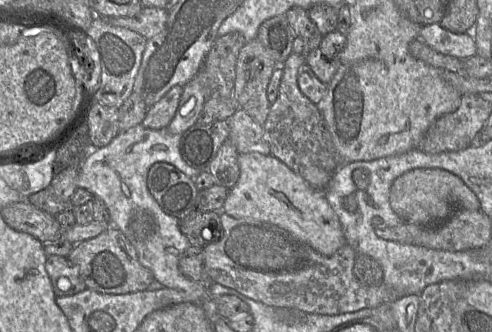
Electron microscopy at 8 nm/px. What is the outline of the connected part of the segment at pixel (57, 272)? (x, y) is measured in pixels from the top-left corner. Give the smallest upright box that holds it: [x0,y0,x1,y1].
[45,255,87,297]

